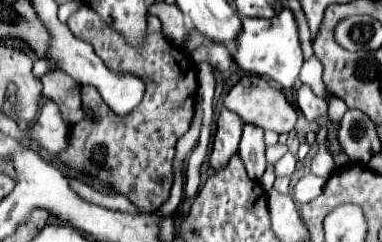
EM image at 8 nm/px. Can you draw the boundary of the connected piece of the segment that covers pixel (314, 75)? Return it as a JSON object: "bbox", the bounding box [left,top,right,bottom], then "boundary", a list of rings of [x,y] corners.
{"bbox":[300,58,328,100],"boundary":[[[310,58],[310,60],[302,66],[302,70],[300,70],[300,80],[302,80],[304,84],[308,84],[318,98],[326,100],[326,94],[328,94],[328,92],[326,92],[326,86],[324,86],[324,82],[322,82],[322,64],[320,64],[318,58]]]}

